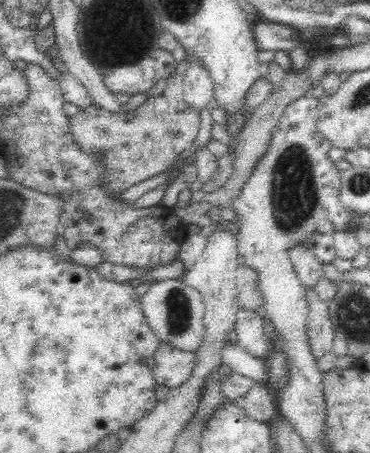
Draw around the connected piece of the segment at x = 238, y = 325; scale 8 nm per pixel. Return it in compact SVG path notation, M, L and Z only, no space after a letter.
M239 308L236 313L235 332L237 343L244 351L258 359L266 359L270 352L270 340L264 336L267 321L254 310Z

